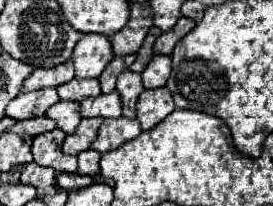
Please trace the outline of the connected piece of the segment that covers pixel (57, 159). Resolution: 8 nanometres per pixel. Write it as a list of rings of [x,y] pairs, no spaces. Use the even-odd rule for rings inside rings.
[[[59,128],[35,136],[31,148],[35,162],[41,166],[49,166],[57,172],[77,172],[77,156],[63,154],[61,150],[63,138],[65,134]]]

